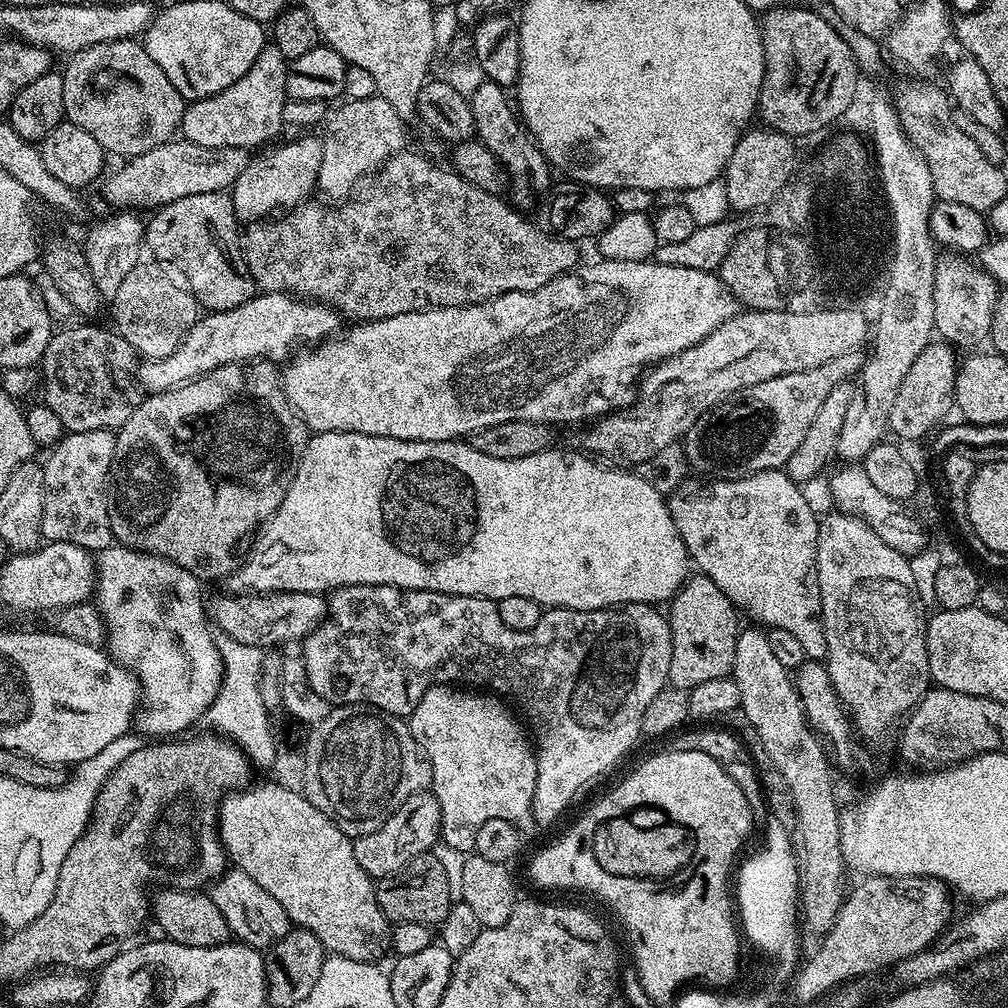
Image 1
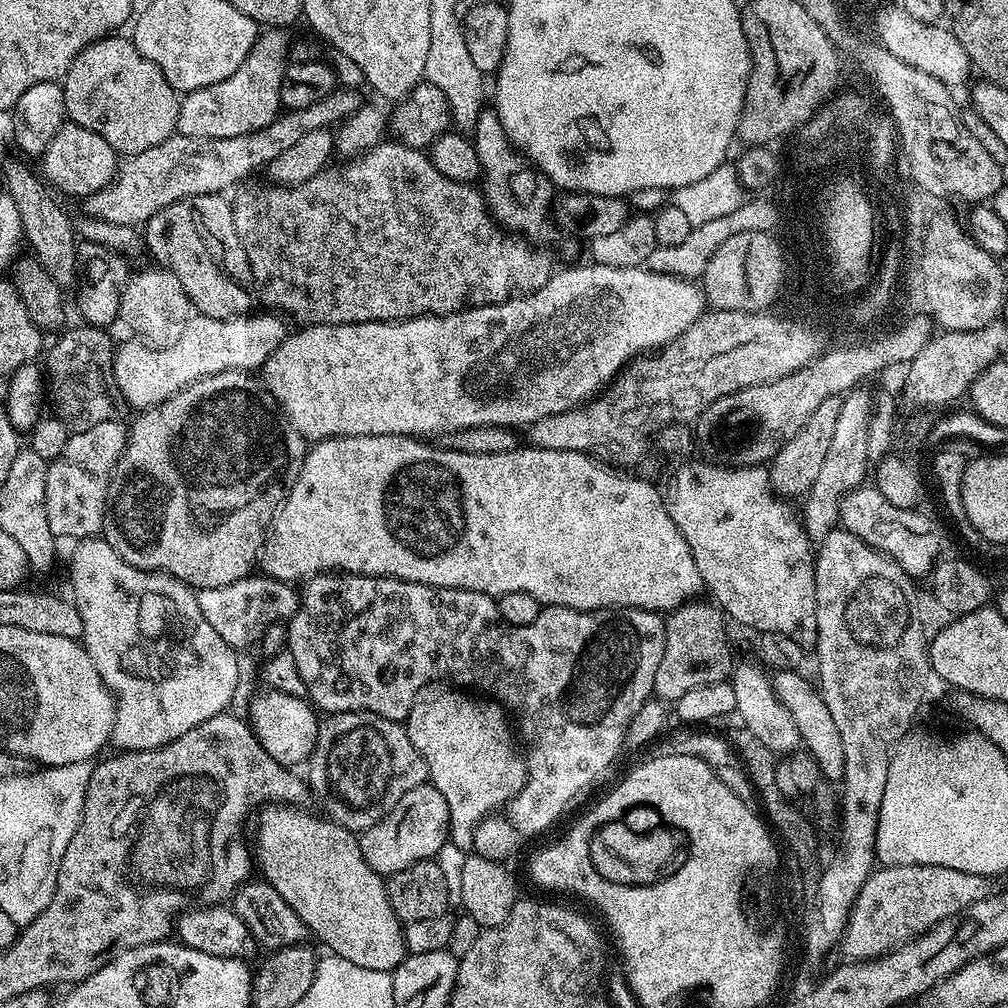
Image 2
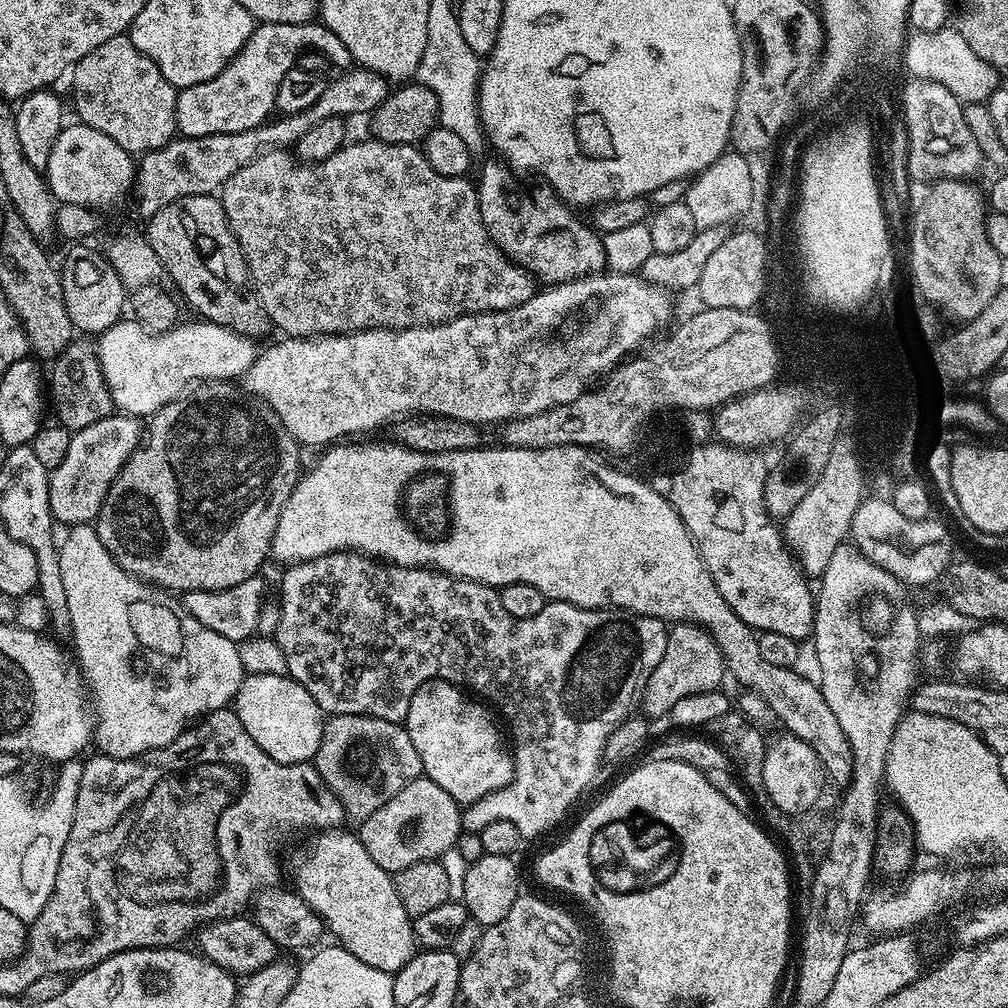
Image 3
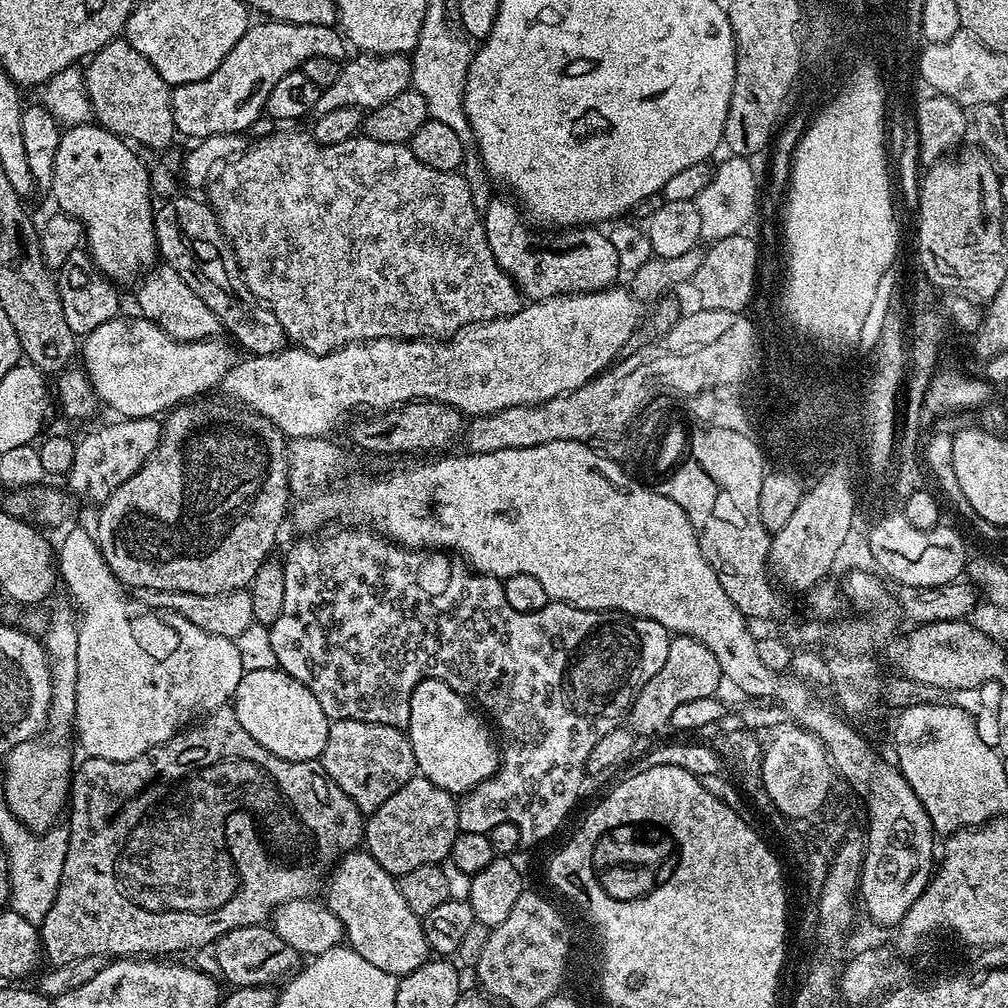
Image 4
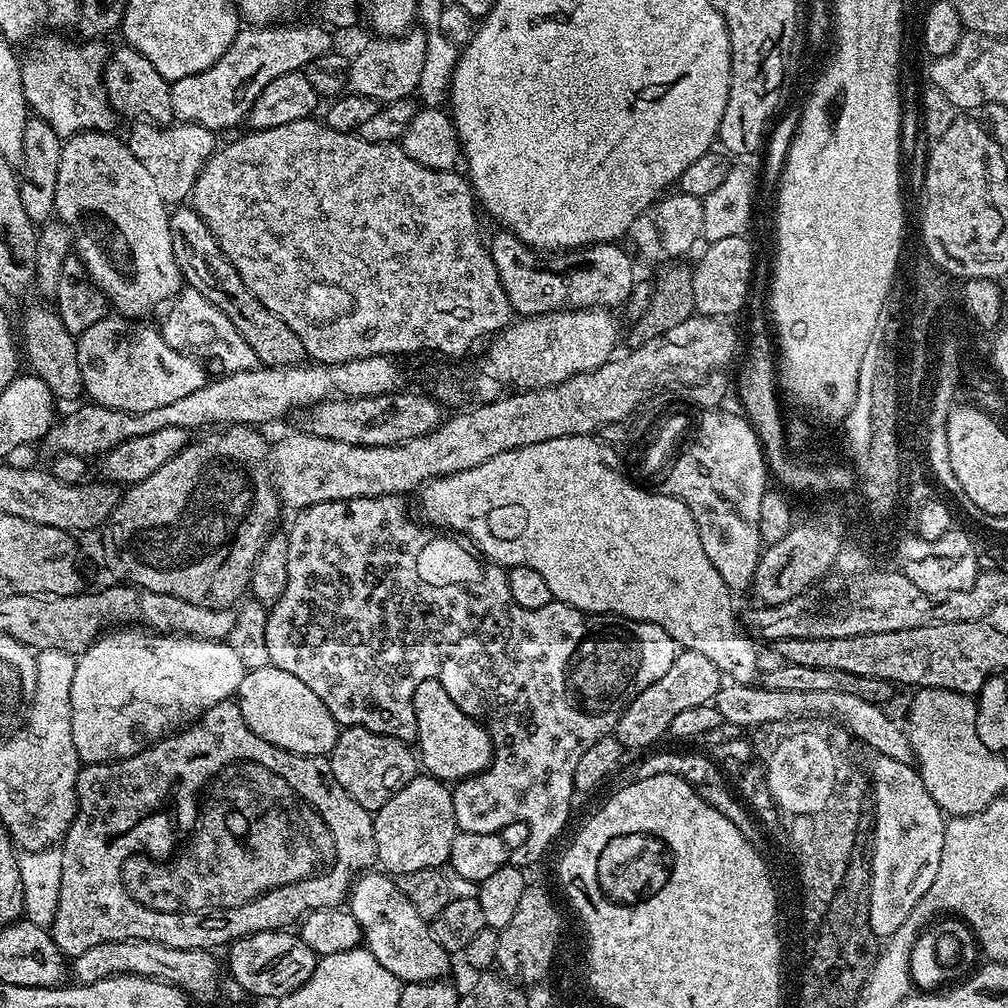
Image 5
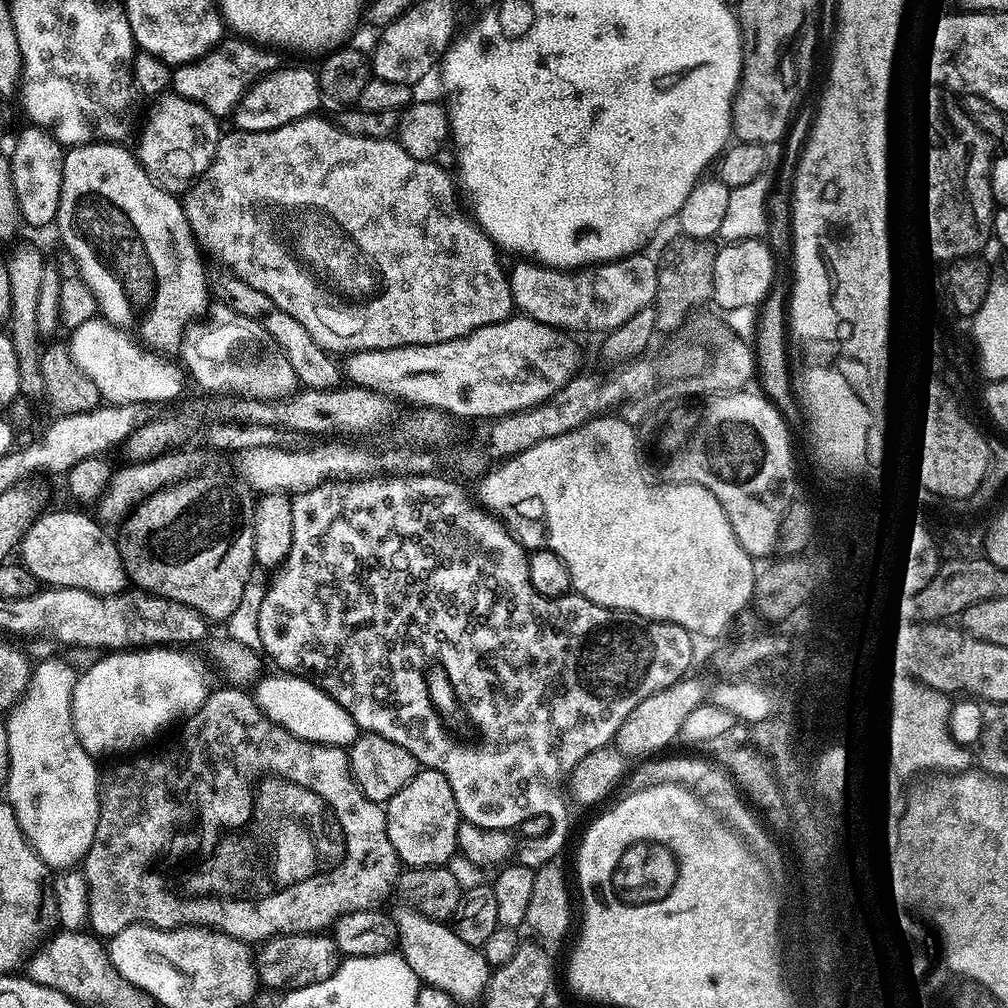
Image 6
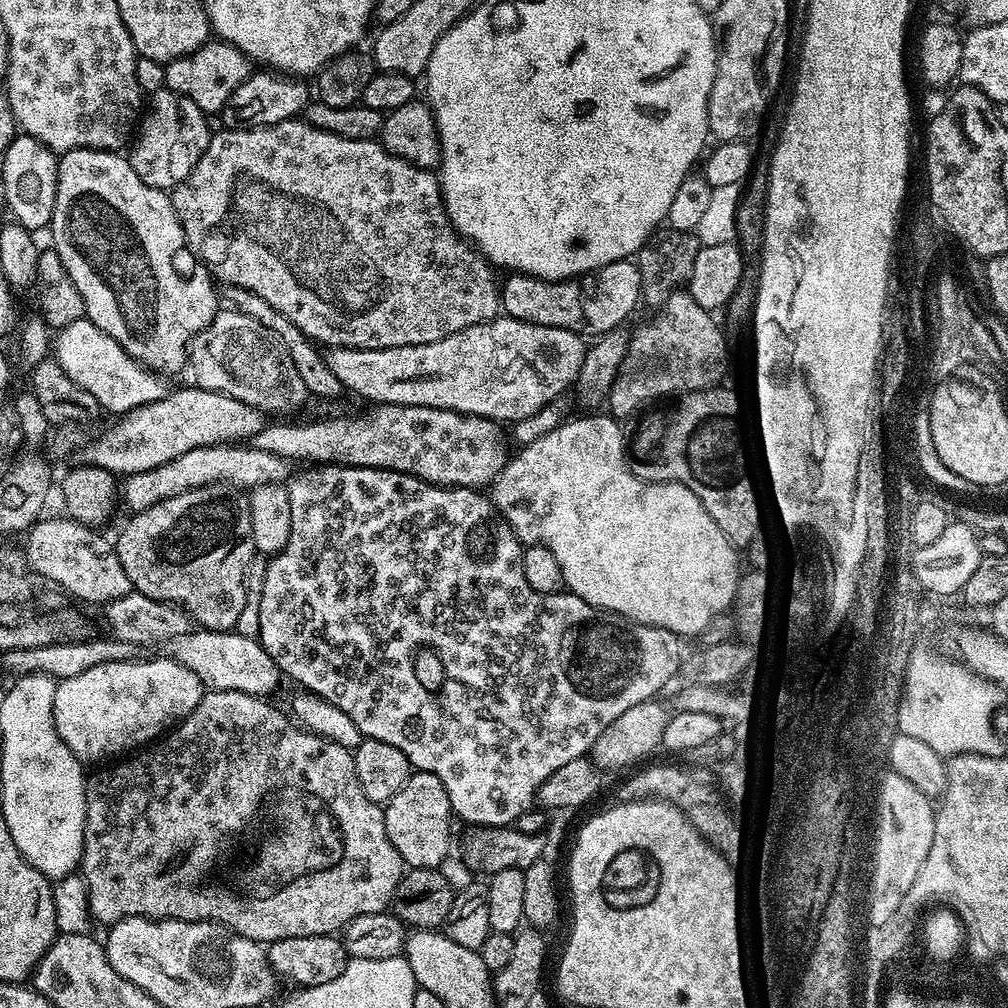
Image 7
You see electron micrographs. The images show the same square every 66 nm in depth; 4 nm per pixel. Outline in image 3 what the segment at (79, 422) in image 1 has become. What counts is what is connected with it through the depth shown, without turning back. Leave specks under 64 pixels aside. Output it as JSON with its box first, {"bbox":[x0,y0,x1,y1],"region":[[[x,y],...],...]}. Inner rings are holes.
{"bbox":[50,340,114,432],"region":[[[73,340],[66,350],[53,360],[50,368],[50,392],[52,404],[56,412],[55,419],[60,426],[73,432],[93,425],[113,413],[114,405],[109,387],[106,386],[105,376],[102,374],[101,364],[98,362],[96,347],[89,340]]]}

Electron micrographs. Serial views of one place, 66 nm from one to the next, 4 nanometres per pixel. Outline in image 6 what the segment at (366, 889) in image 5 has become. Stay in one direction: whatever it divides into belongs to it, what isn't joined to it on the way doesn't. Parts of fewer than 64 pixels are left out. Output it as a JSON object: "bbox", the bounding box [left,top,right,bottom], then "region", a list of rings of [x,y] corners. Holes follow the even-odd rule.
{"bbox":[394,906,490,1002],"region":[[[400,906],[396,912],[396,926],[394,922],[394,932],[400,935],[400,952],[407,971],[412,972],[429,988],[437,988],[438,990],[446,990],[446,994],[450,994],[457,1002],[464,1000],[472,1000],[483,993],[484,988],[488,985],[488,977],[490,969],[488,963],[484,961],[484,954],[480,948],[472,948],[466,942],[462,942],[462,938],[458,938],[458,934],[452,932],[451,927],[447,923],[431,920],[426,918],[420,912],[414,911],[407,906]]]}

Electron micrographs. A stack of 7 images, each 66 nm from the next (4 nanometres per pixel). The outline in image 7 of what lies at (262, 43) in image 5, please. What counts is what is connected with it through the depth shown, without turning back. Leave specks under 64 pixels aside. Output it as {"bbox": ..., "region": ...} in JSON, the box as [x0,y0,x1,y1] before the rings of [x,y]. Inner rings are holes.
{"bbox":[164,38,250,114],"region":[[[219,38],[209,39],[198,50],[164,65],[164,87],[190,98],[205,114],[223,113],[226,102],[250,75],[250,61],[242,50]]]}

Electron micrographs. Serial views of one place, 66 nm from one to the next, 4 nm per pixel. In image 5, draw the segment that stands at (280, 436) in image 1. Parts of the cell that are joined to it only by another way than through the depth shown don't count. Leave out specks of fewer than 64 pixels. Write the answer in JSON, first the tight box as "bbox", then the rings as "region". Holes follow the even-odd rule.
{"bbox":[102,424,282,608],"region":[[[228,424],[219,430],[205,431],[203,433],[205,436],[201,440],[193,439],[181,452],[174,454],[174,458],[170,458],[162,466],[158,466],[158,470],[154,470],[154,474],[150,474],[150,478],[139,480],[137,484],[131,485],[121,495],[120,501],[117,502],[116,508],[112,512],[112,517],[102,528],[104,560],[108,563],[109,570],[116,575],[117,581],[146,590],[154,590],[154,594],[170,594],[174,598],[182,598],[186,602],[194,602],[198,606],[207,608],[232,608],[249,591],[256,559],[269,535],[271,524],[275,522],[276,515],[282,511],[280,498],[276,494],[274,472],[270,467],[270,444],[264,441],[264,436],[260,432],[263,431],[259,427],[247,424]]]}

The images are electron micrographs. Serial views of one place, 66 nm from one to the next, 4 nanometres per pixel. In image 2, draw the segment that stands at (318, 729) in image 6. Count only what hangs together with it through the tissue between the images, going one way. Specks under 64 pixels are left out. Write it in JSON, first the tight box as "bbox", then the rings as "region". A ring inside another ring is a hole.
{"bbox":[249,689,319,768],"region":[[[276,689],[263,690],[249,701],[249,725],[256,740],[276,762],[287,768],[305,763],[312,755],[317,740],[319,719],[315,709],[303,698],[282,694]]]}

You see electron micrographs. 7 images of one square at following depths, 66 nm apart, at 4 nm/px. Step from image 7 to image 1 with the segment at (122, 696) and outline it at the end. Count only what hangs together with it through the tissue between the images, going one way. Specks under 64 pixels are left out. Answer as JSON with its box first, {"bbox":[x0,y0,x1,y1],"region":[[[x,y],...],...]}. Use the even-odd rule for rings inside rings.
{"bbox":[94,543,224,738],"region":[[[113,543],[111,548],[102,550],[94,563],[94,603],[104,620],[106,651],[116,663],[136,677],[136,683],[140,686],[142,707],[134,717],[135,727],[148,738],[176,738],[187,733],[187,728],[207,713],[224,677],[217,637],[212,636],[213,629],[206,615],[206,600],[204,604],[200,597],[201,581],[190,574],[190,570],[166,558],[125,548],[123,544]]]}

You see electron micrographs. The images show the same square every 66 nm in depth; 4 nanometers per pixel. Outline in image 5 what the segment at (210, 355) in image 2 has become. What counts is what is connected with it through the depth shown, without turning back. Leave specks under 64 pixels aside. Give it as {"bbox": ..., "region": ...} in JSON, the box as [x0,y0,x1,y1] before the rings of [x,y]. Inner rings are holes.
{"bbox":[76,314,206,412],"region":[[[119,314],[109,315],[103,320],[94,322],[84,332],[79,333],[76,349],[78,350],[78,366],[82,370],[84,392],[95,403],[107,408],[121,408],[124,412],[141,412],[156,410],[158,406],[167,406],[186,394],[194,394],[206,383],[206,368],[195,355],[181,350],[177,345],[169,344],[161,338],[159,331],[148,324],[140,324],[139,319],[125,318]]]}

